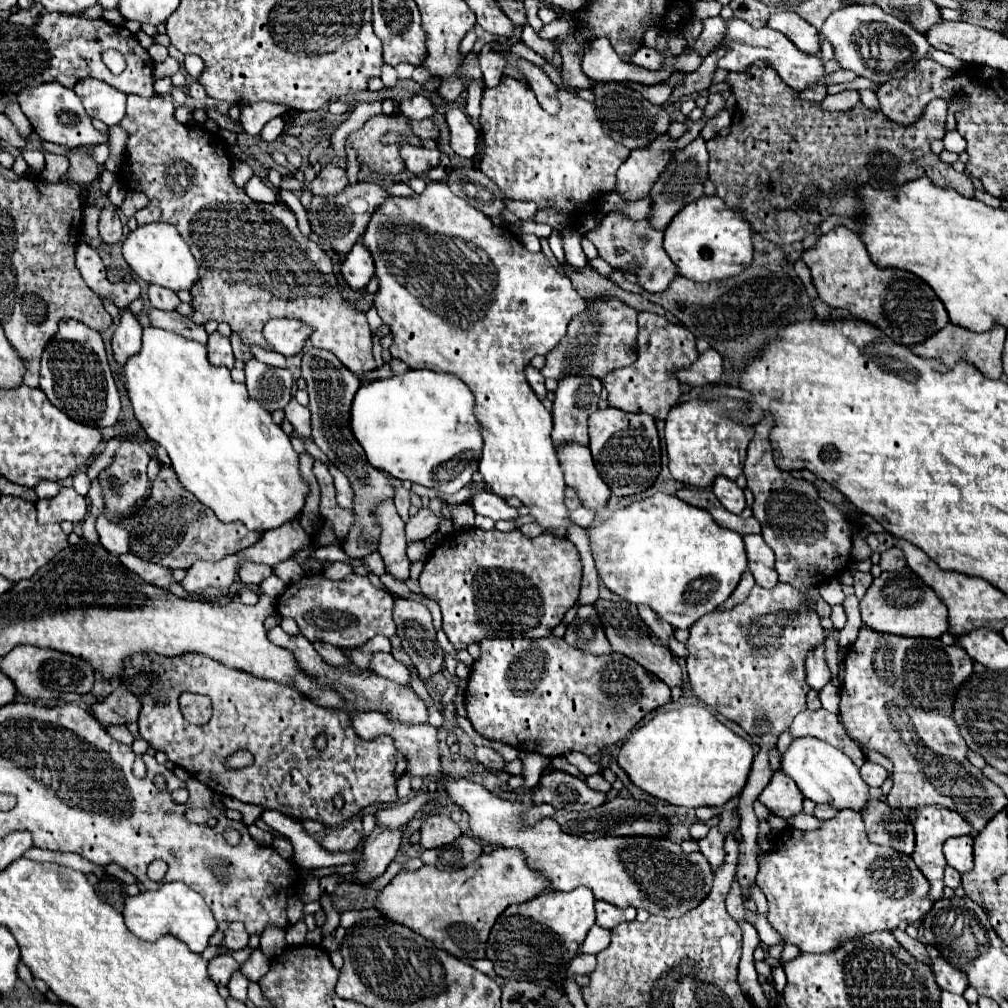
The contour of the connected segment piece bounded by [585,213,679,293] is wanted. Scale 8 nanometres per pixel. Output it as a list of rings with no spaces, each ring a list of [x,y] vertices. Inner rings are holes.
[[[609,213],[585,237],[597,247],[599,257],[603,257],[609,265],[619,267],[623,271],[627,269],[635,271],[639,275],[639,285],[649,293],[665,291],[669,283],[679,275],[675,263],[669,259],[669,255],[663,249],[663,233],[651,231],[651,227],[647,227],[647,221],[631,221],[619,213]],[[635,263],[639,267],[635,267]]]

